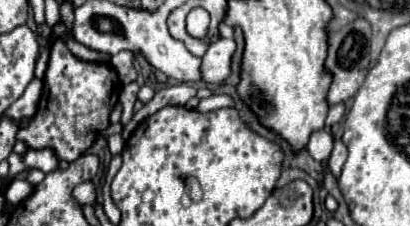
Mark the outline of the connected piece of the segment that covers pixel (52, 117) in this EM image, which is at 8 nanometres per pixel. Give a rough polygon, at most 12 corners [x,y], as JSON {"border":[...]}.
{"border":[[51,47],[43,95],[17,139],[75,161],[109,127],[109,63]]}

